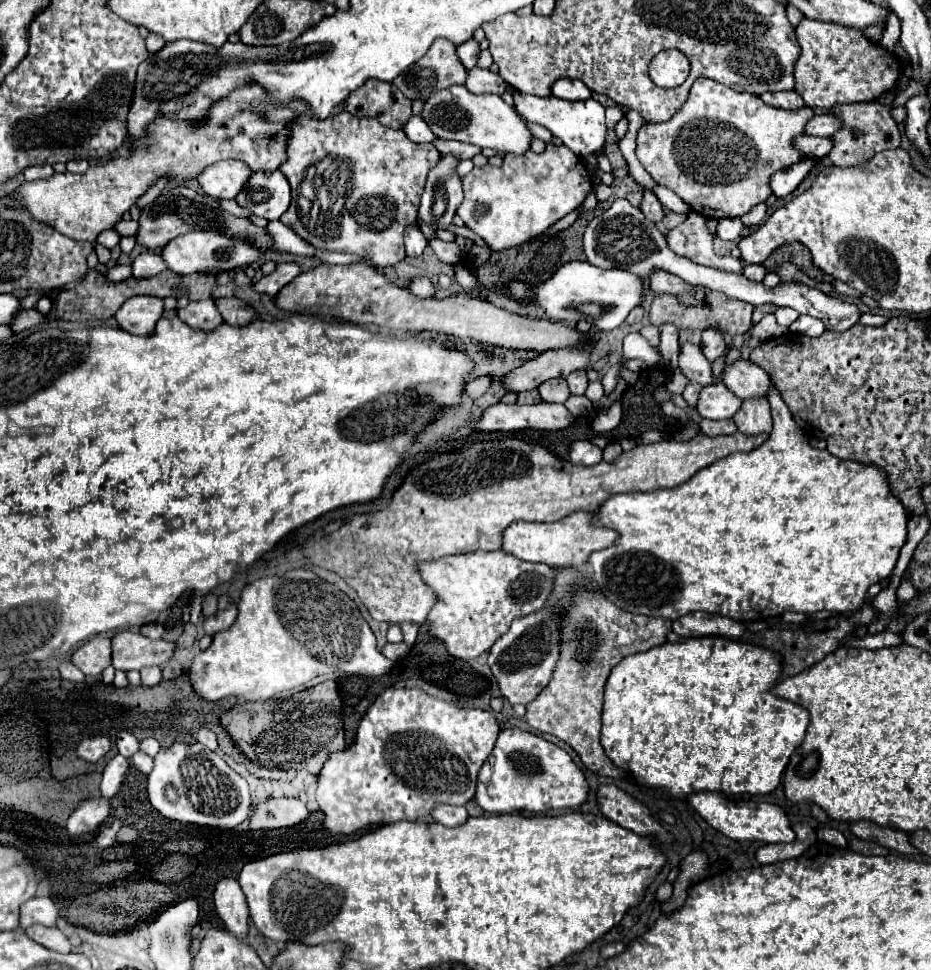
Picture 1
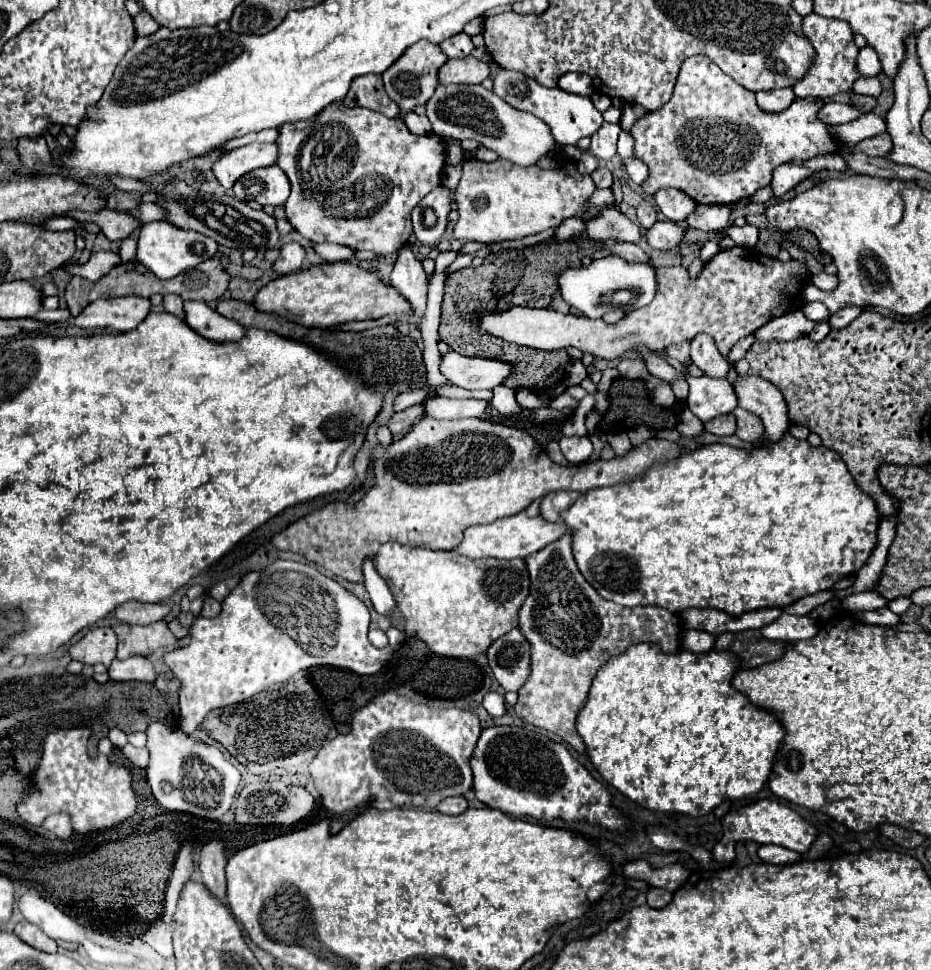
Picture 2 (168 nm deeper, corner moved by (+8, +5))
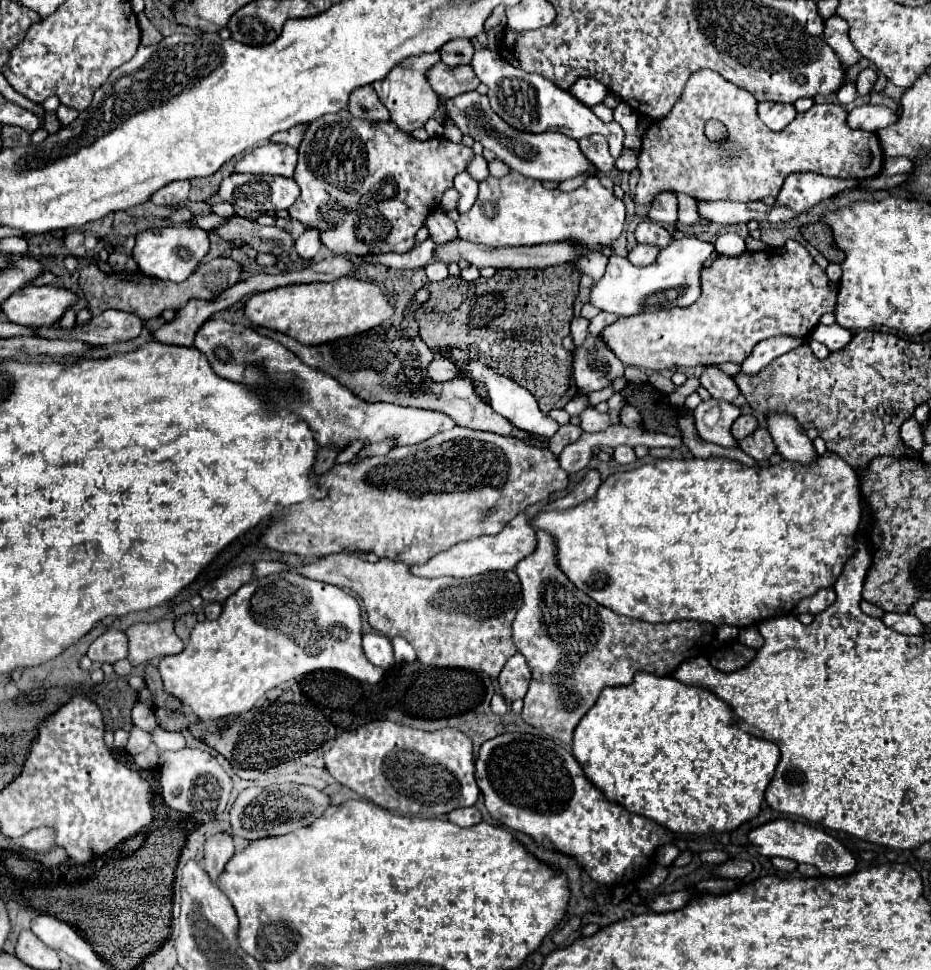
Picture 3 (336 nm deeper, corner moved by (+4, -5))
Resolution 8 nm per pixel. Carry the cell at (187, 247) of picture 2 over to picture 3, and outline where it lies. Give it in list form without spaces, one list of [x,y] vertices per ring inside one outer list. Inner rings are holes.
[[[161,227],[161,229],[143,231],[141,235],[137,235],[133,259],[143,273],[161,281],[181,283],[197,269],[197,265],[207,253],[209,253],[207,231],[191,229],[191,227]]]

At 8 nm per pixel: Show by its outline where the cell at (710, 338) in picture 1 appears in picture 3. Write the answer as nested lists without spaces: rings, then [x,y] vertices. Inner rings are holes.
[[[717,365],[705,367],[703,375],[699,377],[701,385],[711,393],[711,397],[721,401],[733,401],[739,395],[739,387],[735,385],[733,377],[723,373]]]

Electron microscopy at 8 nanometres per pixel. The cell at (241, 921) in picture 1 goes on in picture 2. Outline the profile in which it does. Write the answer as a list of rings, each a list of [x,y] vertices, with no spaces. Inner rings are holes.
[[[209,839],[203,849],[201,849],[201,859],[199,859],[199,869],[201,869],[201,879],[207,885],[207,889],[219,897],[223,903],[225,901],[225,843],[221,839]]]

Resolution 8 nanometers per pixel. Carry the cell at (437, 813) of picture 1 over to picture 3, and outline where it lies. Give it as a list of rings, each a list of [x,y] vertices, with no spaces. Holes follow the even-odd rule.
[[[461,807],[461,809],[455,809],[447,815],[447,819],[459,827],[471,827],[475,823],[481,821],[481,813],[477,807]]]

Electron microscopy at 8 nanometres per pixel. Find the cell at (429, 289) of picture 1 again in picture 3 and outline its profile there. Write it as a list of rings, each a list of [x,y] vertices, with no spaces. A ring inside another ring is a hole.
[[[469,359],[465,363],[465,377],[469,377],[471,381],[479,381],[485,389],[487,389],[487,395],[489,395],[489,405],[493,407],[495,413],[499,413],[501,417],[505,417],[509,423],[513,423],[515,427],[519,427],[521,431],[525,433],[531,433],[531,435],[539,435],[539,437],[545,437],[545,439],[551,439],[557,431],[559,431],[559,423],[553,421],[551,417],[543,415],[541,409],[537,407],[537,401],[535,397],[521,385],[517,385],[515,381],[495,373],[493,369],[485,367],[483,363],[479,363],[477,359]]]

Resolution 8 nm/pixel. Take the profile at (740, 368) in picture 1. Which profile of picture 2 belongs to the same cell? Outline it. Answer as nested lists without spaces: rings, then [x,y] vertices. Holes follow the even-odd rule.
[[[739,377],[733,387],[739,399],[739,407],[761,417],[765,425],[763,445],[773,445],[773,441],[787,433],[791,425],[787,403],[775,385],[761,377]]]

